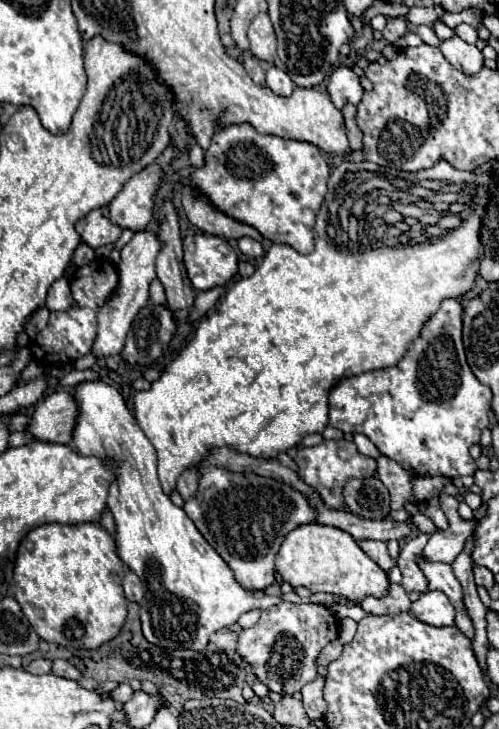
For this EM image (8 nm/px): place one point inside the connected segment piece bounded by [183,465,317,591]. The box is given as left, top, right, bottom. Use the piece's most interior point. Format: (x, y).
(244, 517)

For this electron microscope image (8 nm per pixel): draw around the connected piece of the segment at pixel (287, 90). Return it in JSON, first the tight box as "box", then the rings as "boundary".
{"box":[267,67,295,95],"boundary":[[[269,67],[267,69],[267,87],[275,93],[275,95],[291,95],[295,85],[289,79],[289,75],[285,71],[281,71],[279,67]]]}

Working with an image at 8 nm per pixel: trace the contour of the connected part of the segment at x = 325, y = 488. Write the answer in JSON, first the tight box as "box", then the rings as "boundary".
{"box":[295,439,377,509],"boundary":[[[325,439],[321,445],[315,447],[301,447],[295,455],[295,463],[299,469],[299,479],[307,483],[329,509],[343,509],[343,487],[351,477],[373,477],[377,471],[377,463],[371,457],[365,457],[357,451],[353,441],[345,439]]]}

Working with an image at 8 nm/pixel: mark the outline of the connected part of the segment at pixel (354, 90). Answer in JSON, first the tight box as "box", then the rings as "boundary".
{"box":[327,67,363,109],"boundary":[[[339,67],[329,75],[327,91],[337,109],[343,109],[347,103],[359,105],[359,101],[363,97],[361,79],[349,67]]]}

